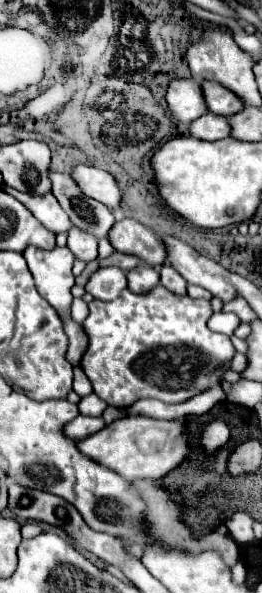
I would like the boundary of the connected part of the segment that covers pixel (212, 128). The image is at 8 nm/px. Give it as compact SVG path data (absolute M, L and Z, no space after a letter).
M207 112L195 122L191 122L189 132L199 140L221 140L229 136L229 124L227 124L227 118Z

